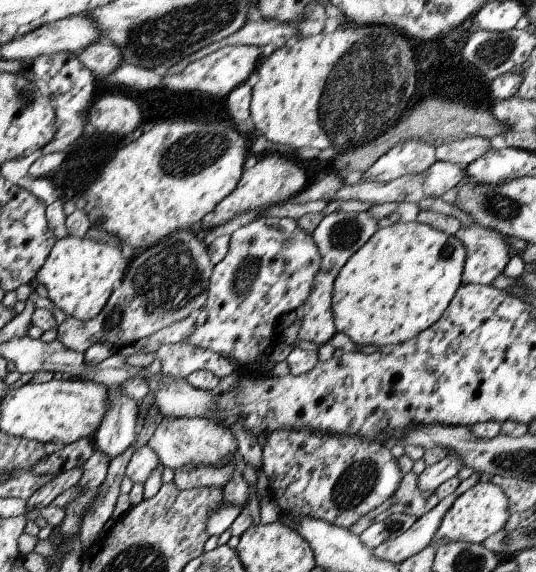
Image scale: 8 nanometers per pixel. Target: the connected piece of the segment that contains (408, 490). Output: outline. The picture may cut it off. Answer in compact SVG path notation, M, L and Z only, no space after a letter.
M412 471L402 478L399 488L393 494L393 504L389 508L391 514L405 513L420 517L439 504L440 498L435 491L421 490L417 478L418 475Z

